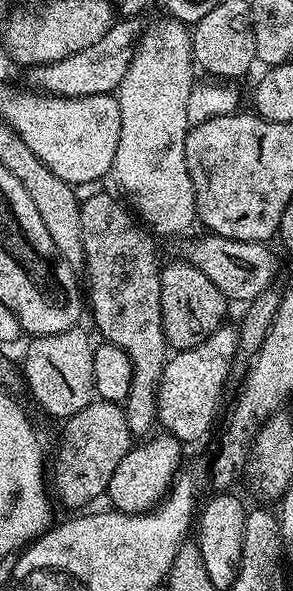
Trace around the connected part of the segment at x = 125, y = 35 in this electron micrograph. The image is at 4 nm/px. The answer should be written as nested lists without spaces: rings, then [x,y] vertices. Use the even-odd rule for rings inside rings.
[[[140,17],[113,20],[110,31],[98,39],[98,43],[90,43],[90,47],[82,47],[82,51],[74,51],[74,55],[66,55],[66,59],[58,59],[49,65],[34,65],[27,70],[28,81],[33,90],[48,93],[52,97],[89,97],[103,93],[115,94],[126,75],[126,67],[130,67],[132,50],[140,39],[142,32]]]

